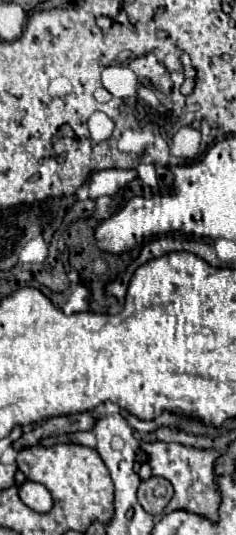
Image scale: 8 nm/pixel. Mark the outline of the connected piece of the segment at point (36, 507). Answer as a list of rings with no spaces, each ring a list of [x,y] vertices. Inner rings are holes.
[[[26,481],[19,486],[19,496],[21,500],[36,512],[46,513],[53,507],[53,500],[46,488],[40,483]]]

